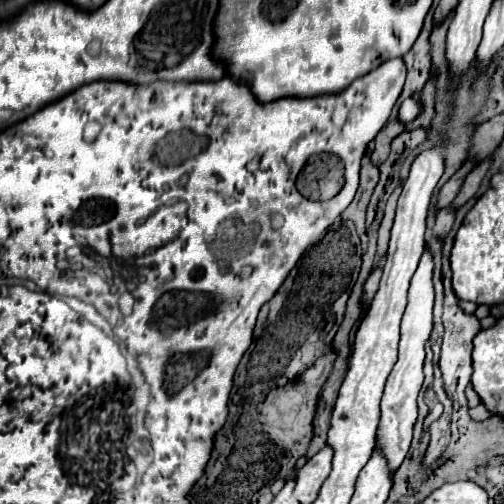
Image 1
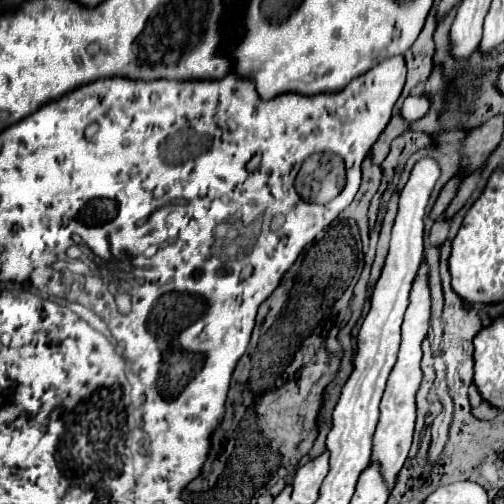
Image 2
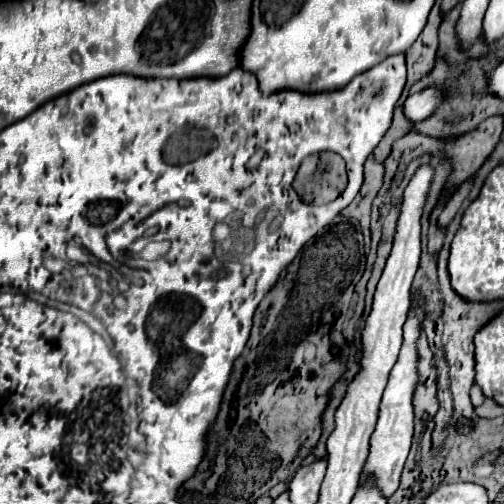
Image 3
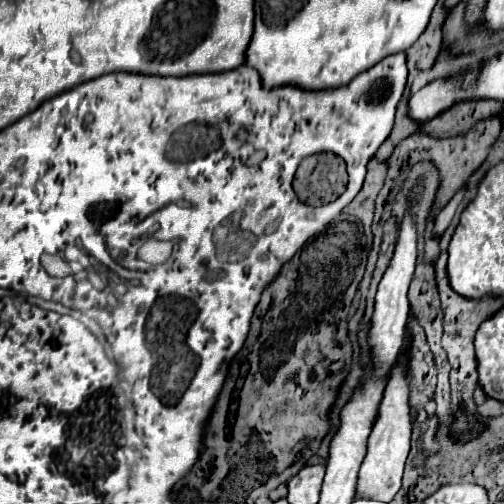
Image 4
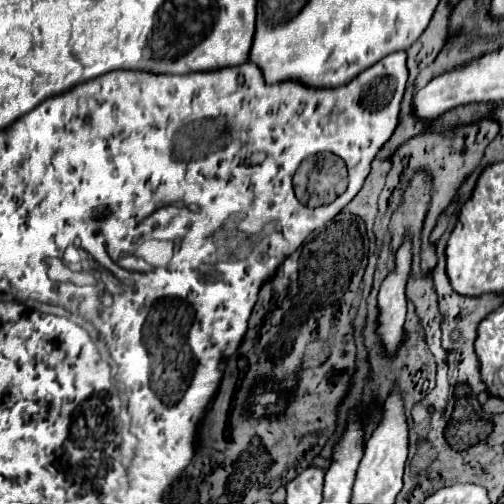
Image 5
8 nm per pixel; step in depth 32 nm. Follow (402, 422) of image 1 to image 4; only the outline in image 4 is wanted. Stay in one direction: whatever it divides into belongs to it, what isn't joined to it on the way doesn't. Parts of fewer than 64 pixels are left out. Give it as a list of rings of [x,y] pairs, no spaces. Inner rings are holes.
[[[408,324],[406,340],[400,352],[400,362],[390,372],[390,380],[386,384],[384,398],[380,402],[378,420],[368,438],[368,454],[362,462],[358,484],[356,484],[358,496],[370,496],[382,502],[390,502],[402,486],[402,472],[404,472],[404,462],[410,452],[410,436],[412,436],[412,416],[410,416],[410,404],[408,404],[410,400],[410,358],[412,358],[410,344],[412,344],[412,330]]]

